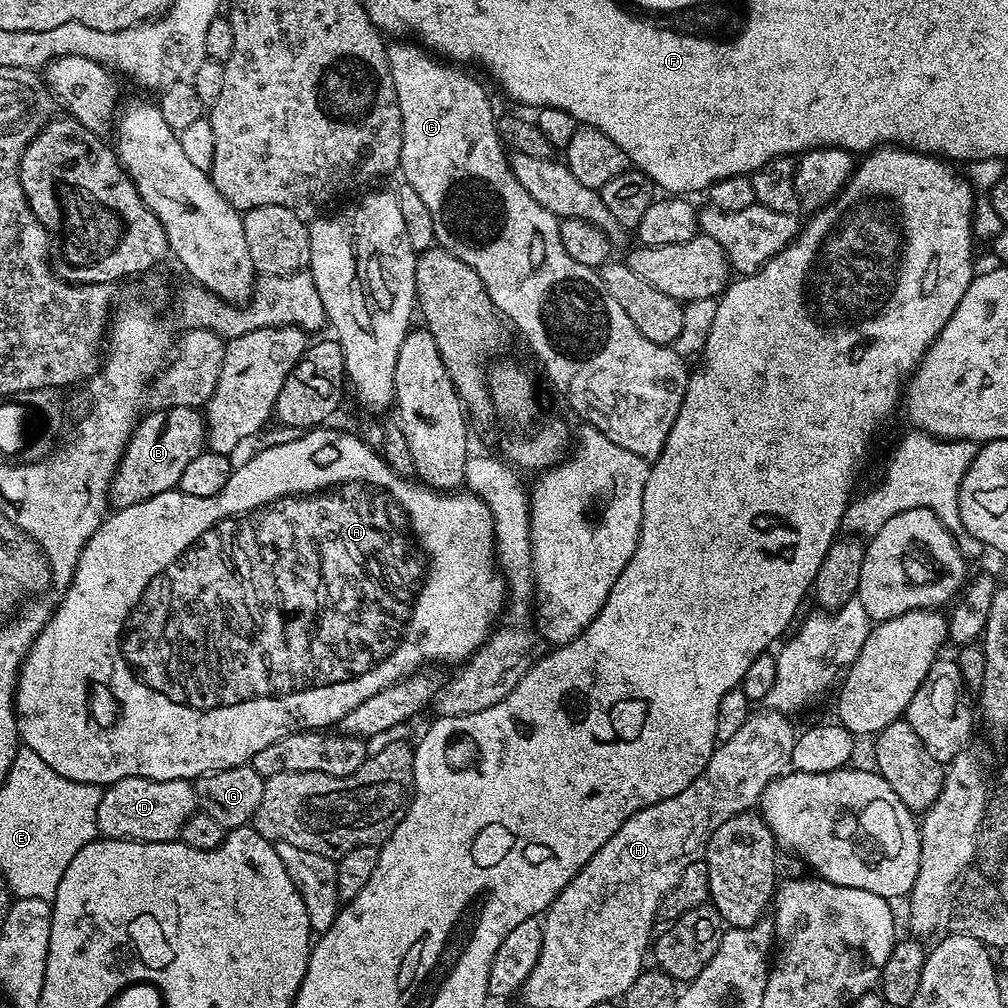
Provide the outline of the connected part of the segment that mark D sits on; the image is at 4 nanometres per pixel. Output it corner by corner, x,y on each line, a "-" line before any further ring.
141,776
122,778
101,791
96,830
110,840
150,842
175,841
183,824
197,811
196,789
187,780
147,780

